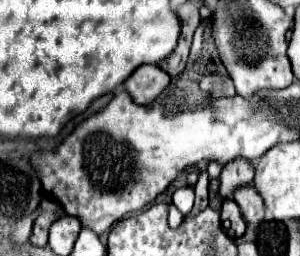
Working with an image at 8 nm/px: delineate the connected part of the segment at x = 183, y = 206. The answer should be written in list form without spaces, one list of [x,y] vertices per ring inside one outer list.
[[[180,187],[174,191],[174,205],[180,209],[182,215],[188,215],[194,205],[194,189],[192,187]]]

